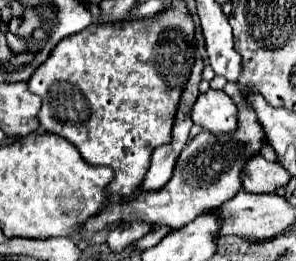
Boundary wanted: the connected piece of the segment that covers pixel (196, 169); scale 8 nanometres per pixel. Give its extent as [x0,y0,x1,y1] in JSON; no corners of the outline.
[80,84,266,240]

